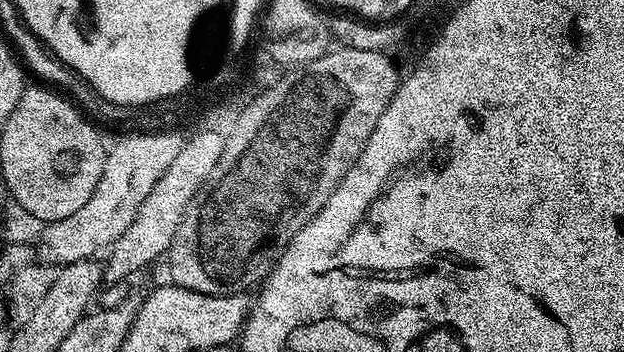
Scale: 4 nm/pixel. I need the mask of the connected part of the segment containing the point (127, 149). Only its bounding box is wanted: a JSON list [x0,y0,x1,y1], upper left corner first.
[37,132,184,267]

